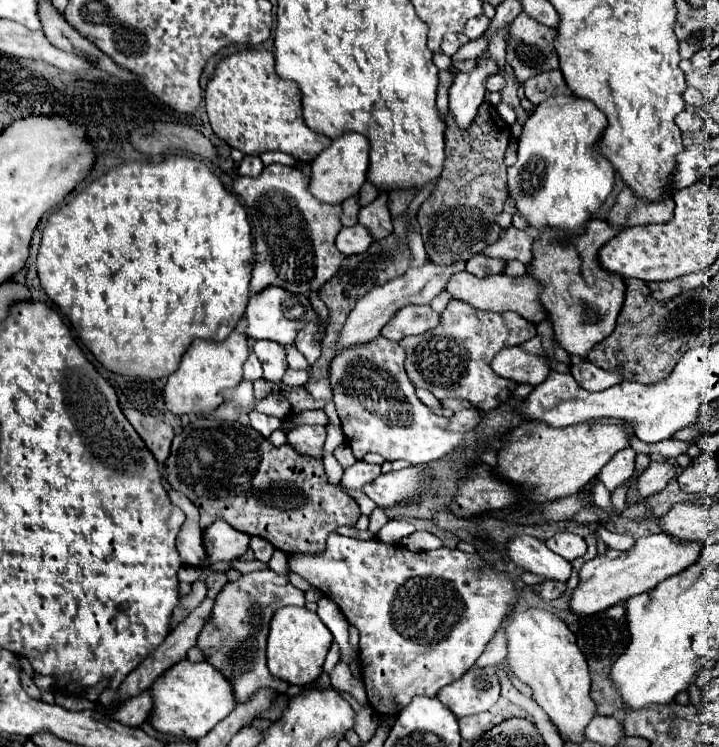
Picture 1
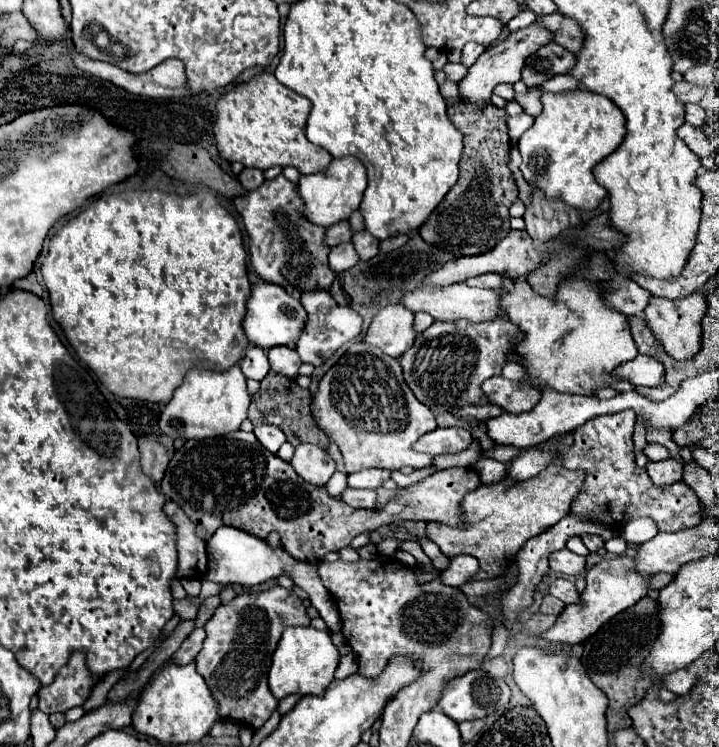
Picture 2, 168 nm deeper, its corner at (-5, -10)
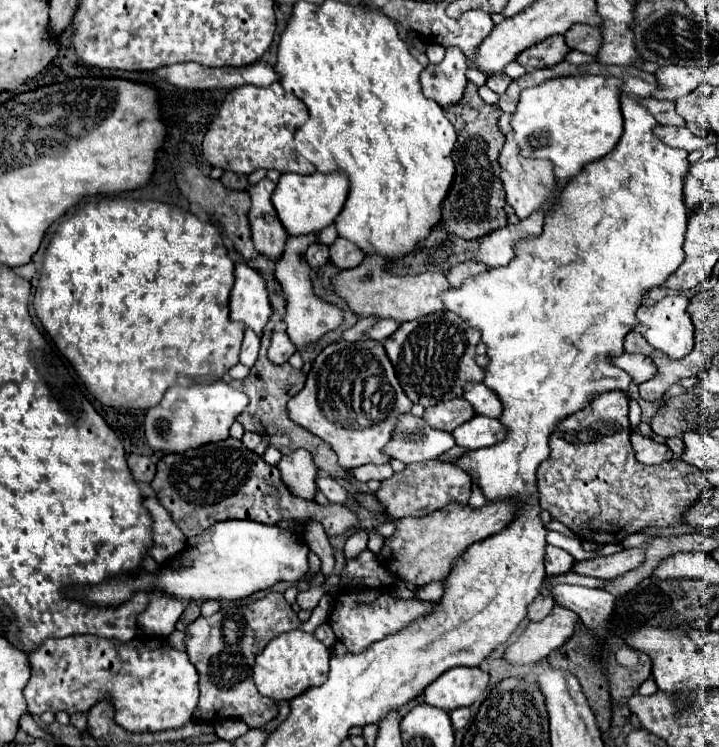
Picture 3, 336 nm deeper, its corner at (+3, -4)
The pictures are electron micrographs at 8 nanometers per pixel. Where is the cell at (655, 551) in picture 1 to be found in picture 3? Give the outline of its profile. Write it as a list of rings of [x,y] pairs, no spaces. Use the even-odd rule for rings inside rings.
[[[555,605],[553,611],[543,621],[529,623],[523,635],[513,645],[507,647],[503,657],[513,665],[537,663],[549,657],[561,645],[565,645],[573,637],[577,623],[579,623],[577,613]]]

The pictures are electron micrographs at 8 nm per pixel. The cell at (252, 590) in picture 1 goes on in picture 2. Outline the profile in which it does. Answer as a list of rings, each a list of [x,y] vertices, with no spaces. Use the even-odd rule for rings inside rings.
[[[279,585],[257,595],[243,593],[213,613],[205,623],[207,637],[195,665],[213,699],[219,703],[221,719],[231,719],[253,729],[263,727],[279,703],[267,687],[267,673],[277,641],[287,627],[307,627],[309,621],[303,601],[293,591]]]

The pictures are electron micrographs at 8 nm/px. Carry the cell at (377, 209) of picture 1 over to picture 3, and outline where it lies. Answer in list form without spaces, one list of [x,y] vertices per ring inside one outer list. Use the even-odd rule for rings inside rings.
[[[339,237],[333,245],[331,245],[331,261],[337,267],[349,269],[349,267],[357,267],[361,265],[365,253],[361,249],[357,249],[357,245],[353,245],[349,239]]]

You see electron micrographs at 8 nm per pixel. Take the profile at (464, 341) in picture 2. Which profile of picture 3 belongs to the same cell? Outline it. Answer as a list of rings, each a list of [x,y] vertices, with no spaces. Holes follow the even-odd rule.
[[[441,311],[441,313],[431,313],[427,317],[423,317],[423,321],[405,321],[401,323],[401,327],[385,341],[385,351],[395,367],[397,379],[403,387],[403,391],[407,393],[407,397],[413,403],[419,403],[423,407],[433,407],[443,399],[455,399],[455,397],[463,397],[463,385],[467,381],[483,381],[485,377],[485,369],[479,367],[475,363],[475,347],[481,339],[481,333],[469,325],[465,325],[463,317],[459,317],[457,313],[451,311]]]

